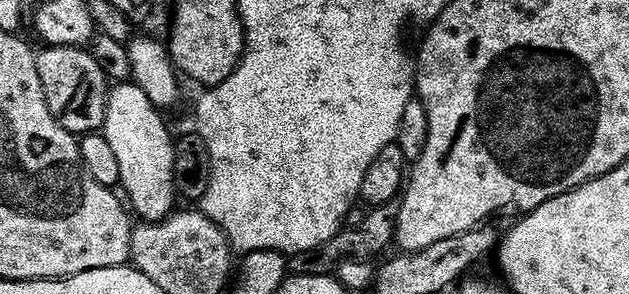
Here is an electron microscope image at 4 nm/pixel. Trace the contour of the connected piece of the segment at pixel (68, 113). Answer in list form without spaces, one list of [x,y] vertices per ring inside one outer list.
[[[51,47],[36,52],[39,81],[51,109],[51,117],[63,129],[84,137],[105,126],[105,108],[109,106],[110,88],[103,69],[88,50],[80,47]]]

